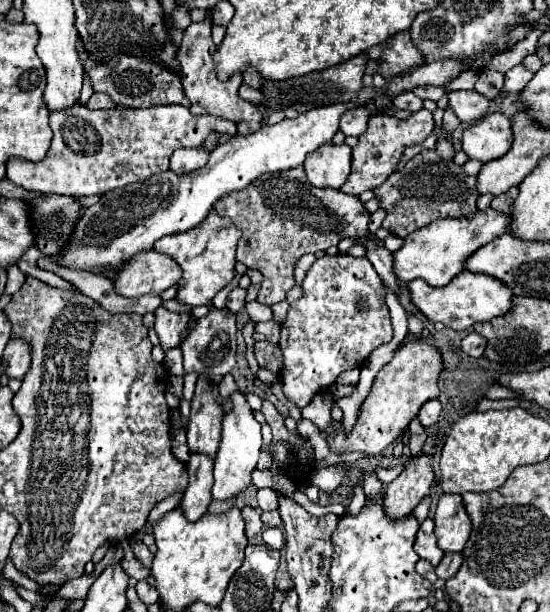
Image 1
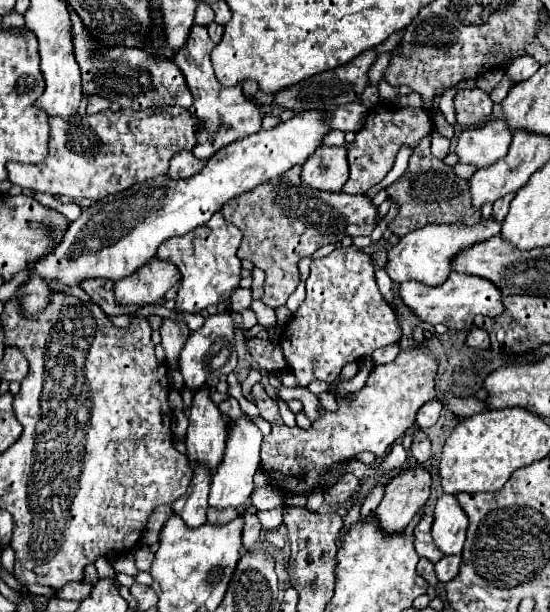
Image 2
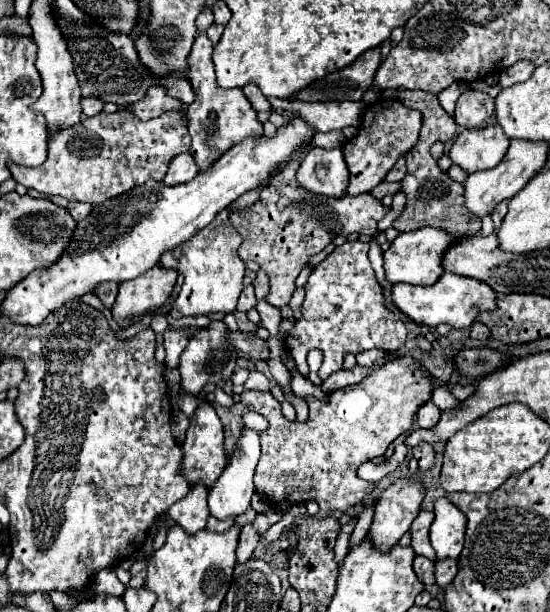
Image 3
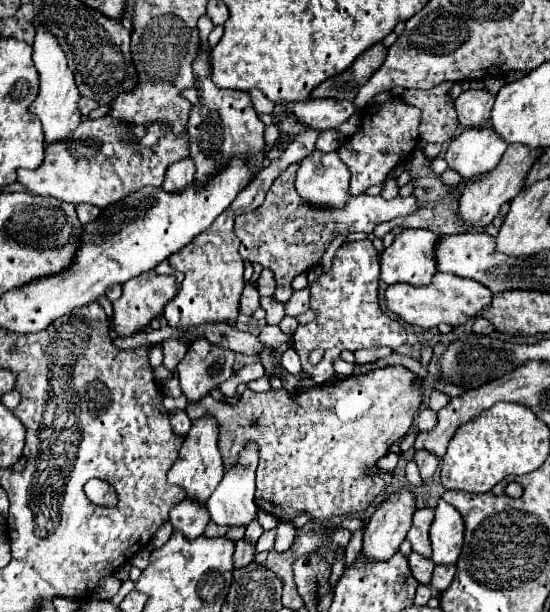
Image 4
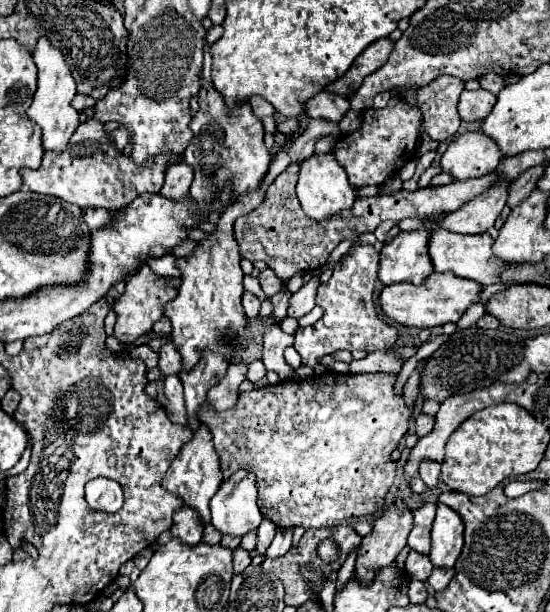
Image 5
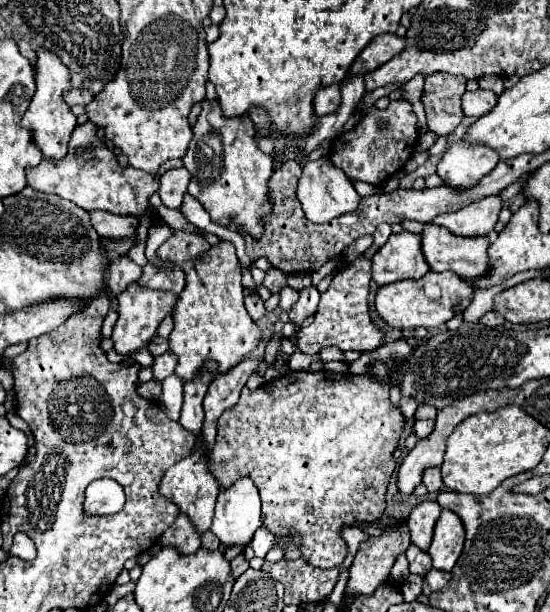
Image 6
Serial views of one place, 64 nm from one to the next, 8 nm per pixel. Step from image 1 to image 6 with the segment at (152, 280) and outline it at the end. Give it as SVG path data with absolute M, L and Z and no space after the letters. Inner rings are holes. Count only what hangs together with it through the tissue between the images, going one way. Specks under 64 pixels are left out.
M130 284L122 294L118 294L118 322L112 332L114 350L122 356L132 356L134 352L146 348L150 340L156 336L156 330L160 322L166 318L166 314L172 314L176 302L178 298L174 298L170 292L156 292Z

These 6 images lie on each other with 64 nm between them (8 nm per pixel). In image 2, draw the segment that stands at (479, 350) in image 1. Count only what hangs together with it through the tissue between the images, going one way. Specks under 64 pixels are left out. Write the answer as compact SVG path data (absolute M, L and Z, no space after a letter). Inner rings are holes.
M472 328L468 338L466 338L466 344L470 348L488 348L490 344L490 338L488 338L488 332L482 330L482 328Z

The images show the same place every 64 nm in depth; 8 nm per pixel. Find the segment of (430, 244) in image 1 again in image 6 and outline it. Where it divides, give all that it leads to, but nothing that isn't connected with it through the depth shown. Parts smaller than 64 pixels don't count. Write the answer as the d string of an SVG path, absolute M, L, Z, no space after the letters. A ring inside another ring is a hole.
M406 230L392 234L372 256L372 280L378 286L406 278L422 278L428 270L428 262L420 252L420 236Z

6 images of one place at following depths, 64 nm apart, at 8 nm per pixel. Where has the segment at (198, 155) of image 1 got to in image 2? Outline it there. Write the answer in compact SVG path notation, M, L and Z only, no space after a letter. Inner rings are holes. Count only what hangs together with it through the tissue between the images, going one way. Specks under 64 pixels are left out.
M178 152L170 160L168 176L172 180L184 180L184 178L198 174L202 168L204 168L204 164L200 164L200 160L196 160L196 156L192 156L192 152Z

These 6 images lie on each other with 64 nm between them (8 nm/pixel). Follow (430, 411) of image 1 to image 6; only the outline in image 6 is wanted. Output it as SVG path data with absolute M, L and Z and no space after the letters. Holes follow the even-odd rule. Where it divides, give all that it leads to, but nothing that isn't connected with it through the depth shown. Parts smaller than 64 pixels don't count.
M416 420L414 424L414 434L418 438L426 438L434 430L434 420Z

